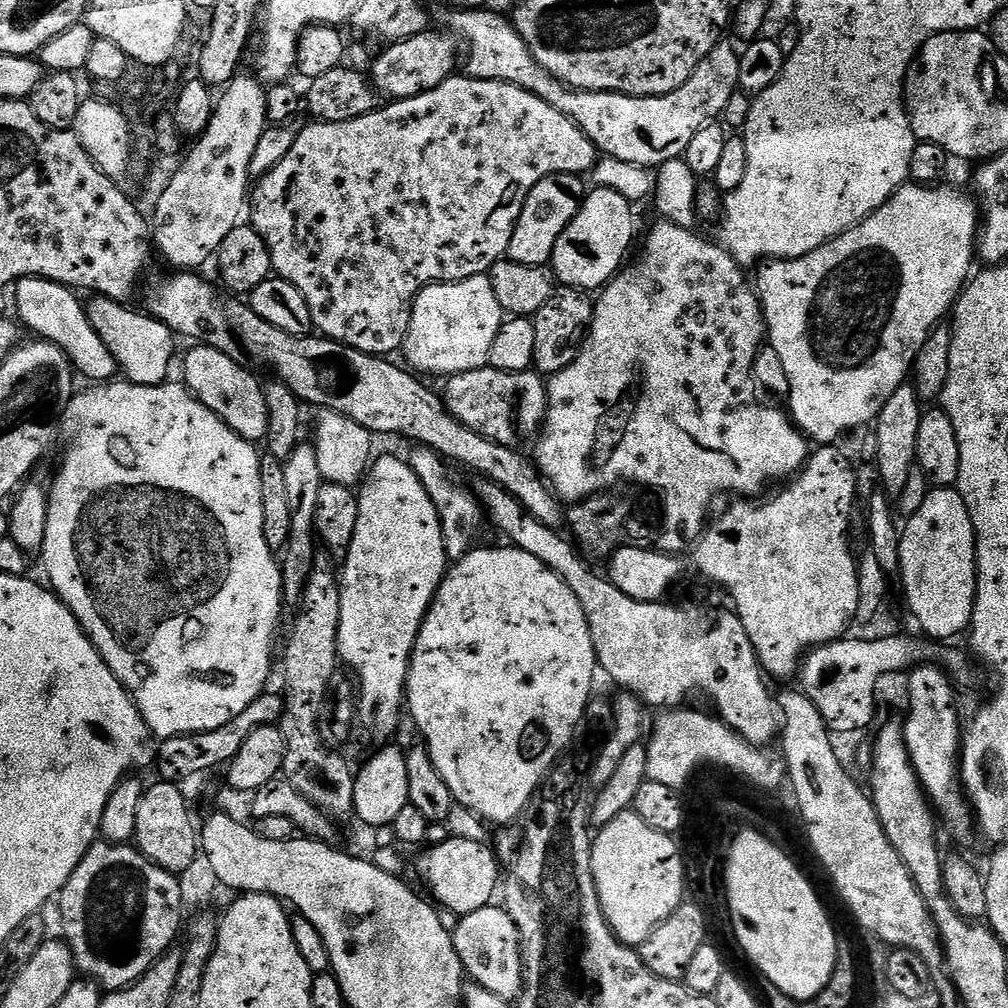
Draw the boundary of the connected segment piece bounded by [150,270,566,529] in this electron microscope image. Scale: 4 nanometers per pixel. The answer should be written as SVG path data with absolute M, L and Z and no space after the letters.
M180 270L172 275L176 276L170 277L157 290L150 312L177 337L189 336L192 342L234 357L241 355L240 343L246 353L262 364L269 364L277 372L275 375L305 405L317 404L317 409L340 412L373 434L385 432L392 436L397 432L400 436L409 436L416 440L412 442L435 449L445 461L457 460L473 468L476 474L498 482L498 486L510 490L510 494L514 494L518 502L522 502L526 510L546 526L559 529L565 523L566 512L561 501L529 457L527 460L522 453L516 452L520 450L515 447L488 440L470 430L461 420L456 420L448 412L443 399L437 393L435 396L420 381L423 379L407 367L399 368L391 364L391 359L347 348L326 336L295 336L286 330L278 330L278 326L270 326L266 318L258 318L247 303L239 304L236 301L239 299L229 298L219 287L211 288L195 271Z

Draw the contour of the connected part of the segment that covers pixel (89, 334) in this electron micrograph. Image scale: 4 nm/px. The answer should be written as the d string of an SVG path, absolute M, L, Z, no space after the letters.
M29 278L18 280L14 285L16 292L16 312L20 315L19 323L26 324L37 337L57 344L68 356L73 369L80 372L88 382L108 382L117 375L118 367L114 354L106 348L106 342L94 330L85 305L75 291L66 284L53 280Z

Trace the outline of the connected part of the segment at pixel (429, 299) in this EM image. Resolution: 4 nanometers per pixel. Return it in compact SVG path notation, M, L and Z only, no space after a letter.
M487 275L471 276L455 284L429 284L416 295L416 301L412 303L412 317L404 339L402 356L409 360L407 363L417 373L433 372L441 378L457 372L478 370L488 364L490 346L494 346L494 338L501 335L500 323L503 320L506 320L506 313L500 307L498 298L494 298L494 286L490 286Z

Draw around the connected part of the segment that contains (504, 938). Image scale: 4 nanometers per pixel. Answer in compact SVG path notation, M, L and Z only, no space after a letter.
M489 906L474 910L474 914L459 917L451 929L452 941L458 958L464 964L465 973L472 976L477 985L486 988L509 1002L521 995L526 984L526 967L522 951L520 927L503 907Z

